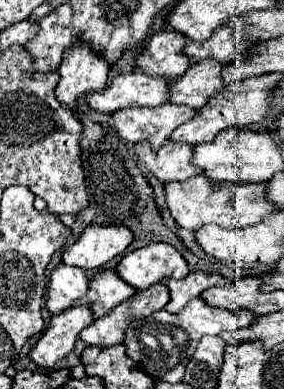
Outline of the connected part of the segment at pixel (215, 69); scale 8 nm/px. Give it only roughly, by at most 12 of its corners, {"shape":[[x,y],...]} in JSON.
{"shape":[[196,62],[170,102],[200,110],[222,86],[226,64]]}

